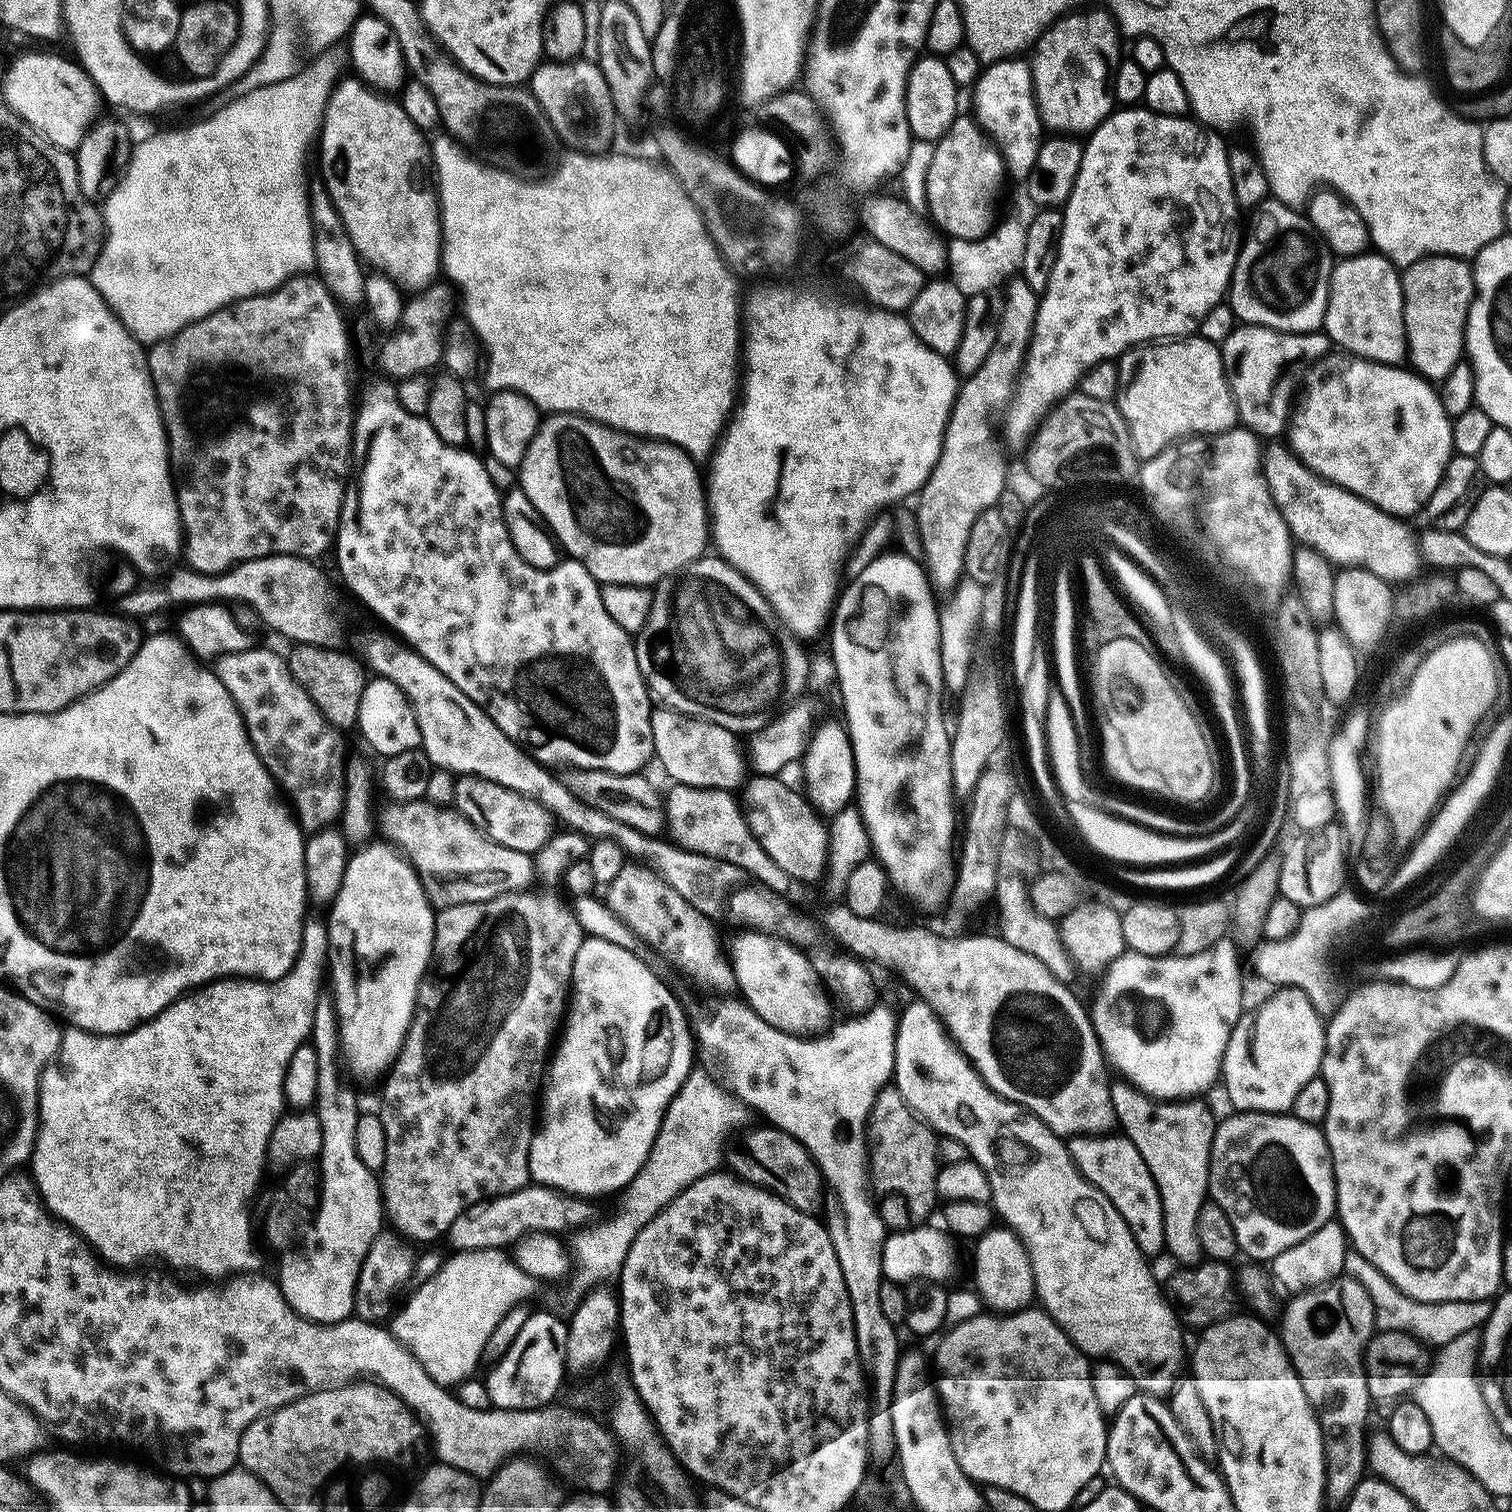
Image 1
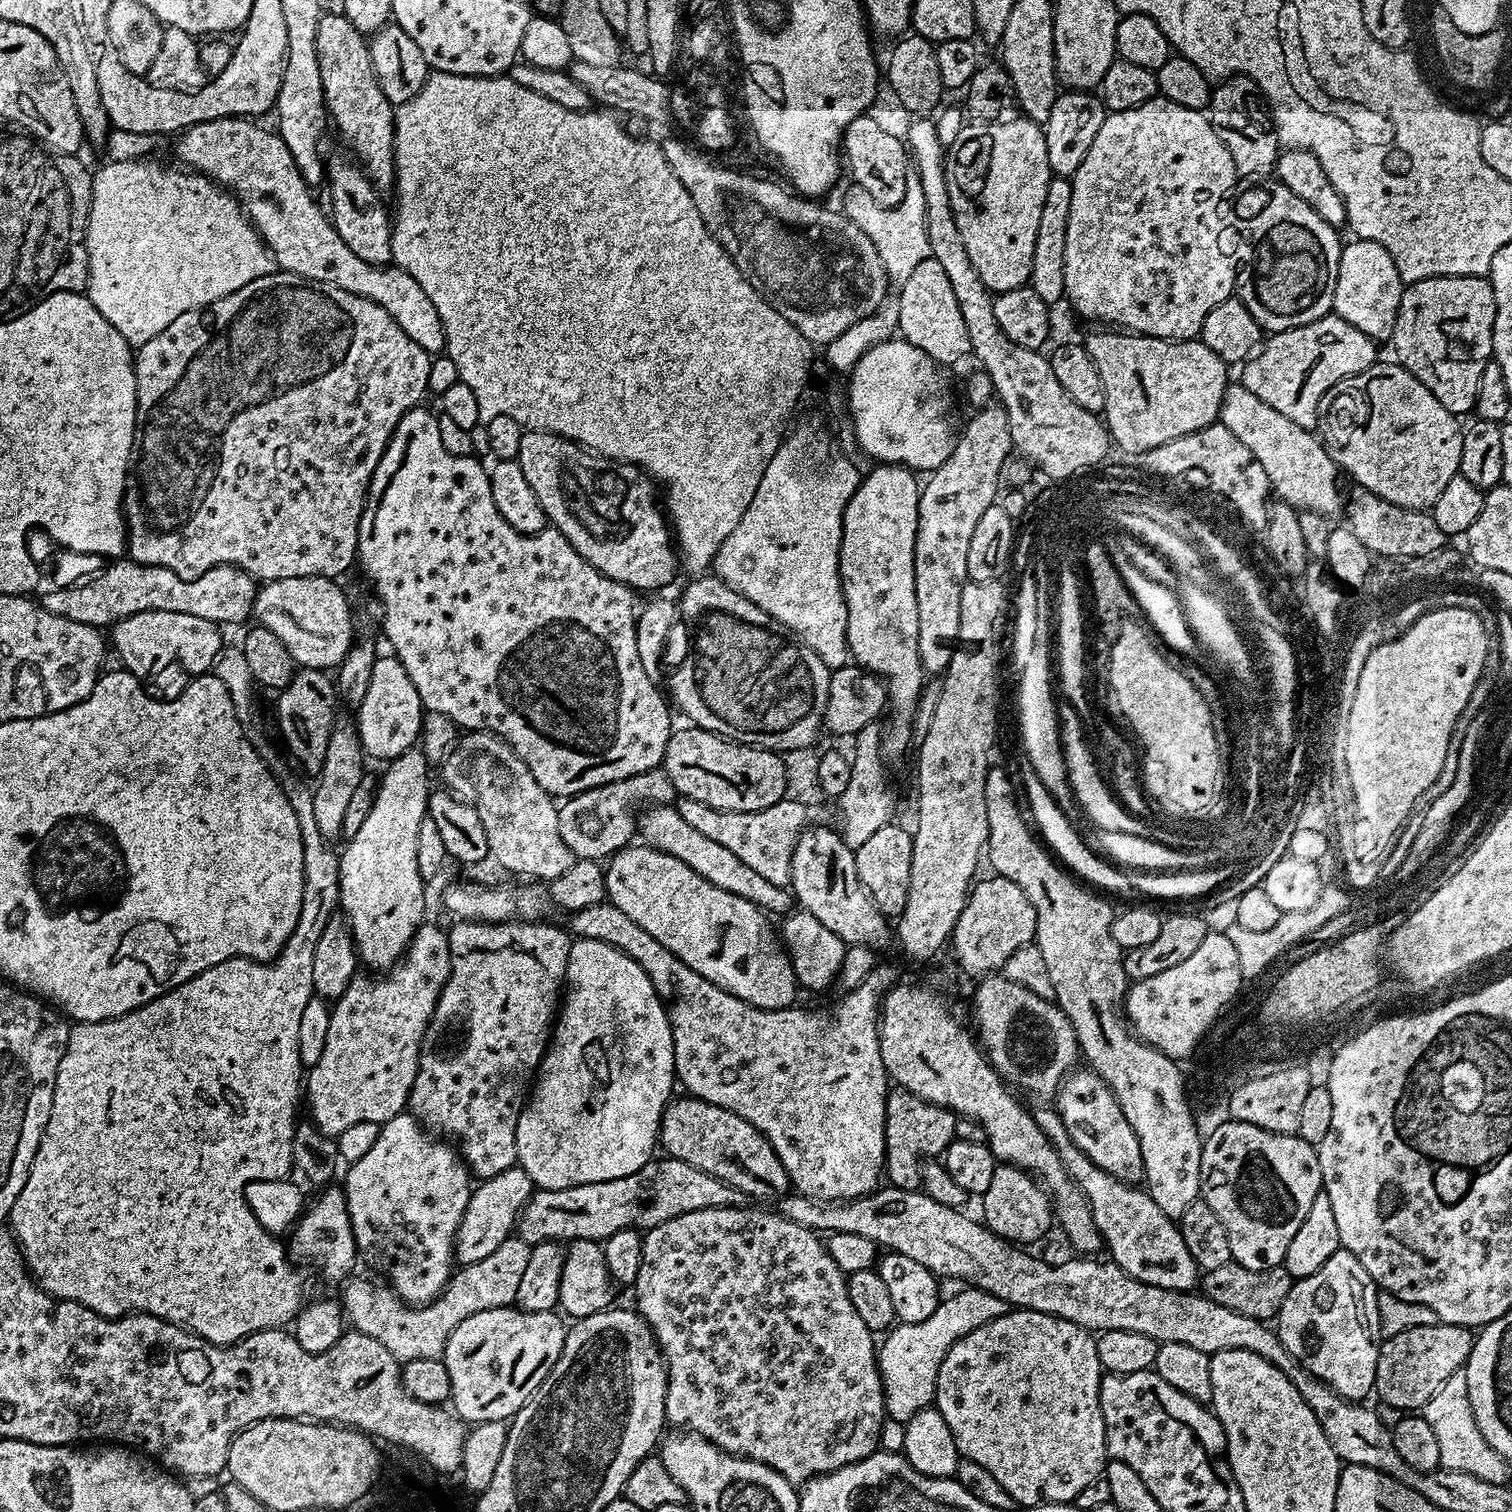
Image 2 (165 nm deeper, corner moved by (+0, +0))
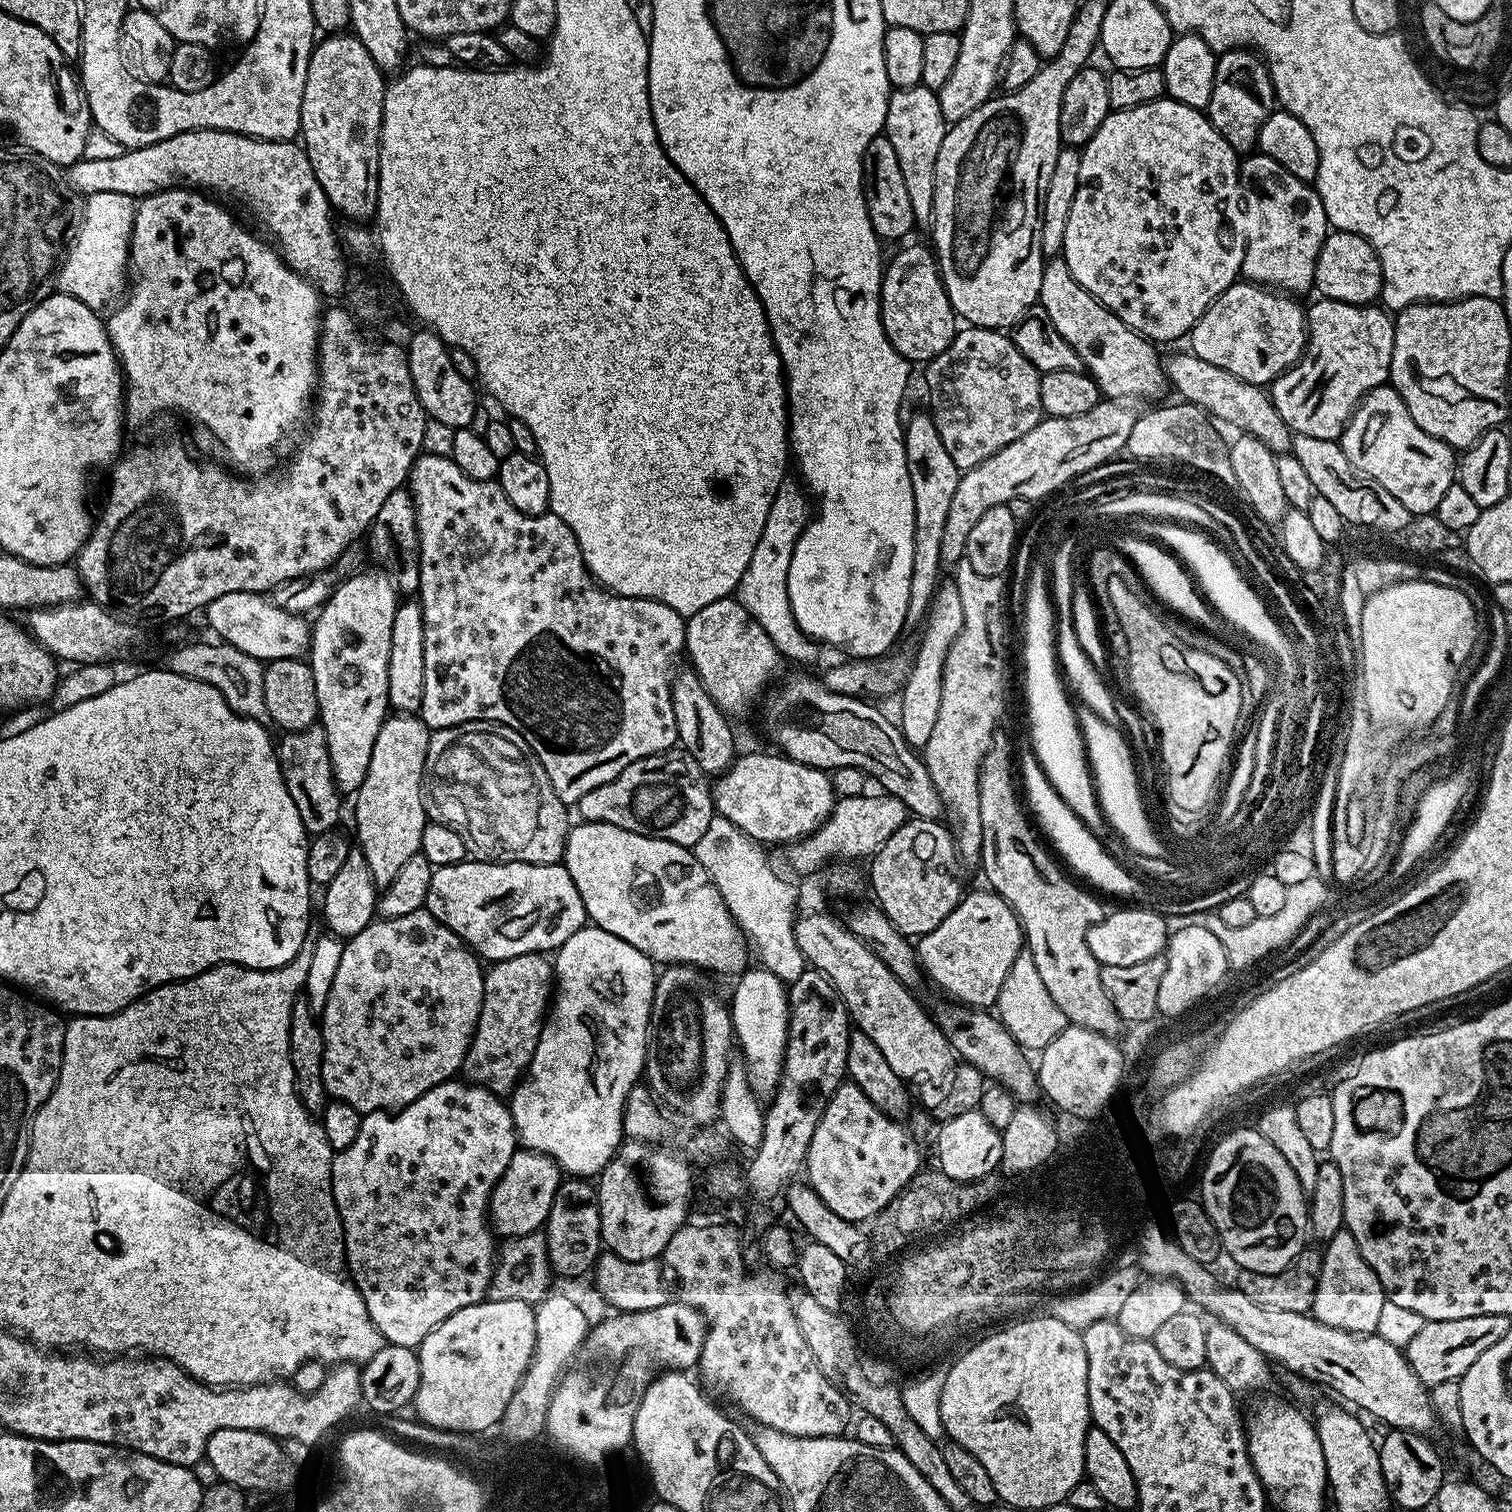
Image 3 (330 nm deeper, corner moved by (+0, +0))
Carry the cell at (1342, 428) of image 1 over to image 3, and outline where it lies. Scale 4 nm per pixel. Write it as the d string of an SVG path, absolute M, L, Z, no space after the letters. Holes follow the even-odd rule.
M1391 386L1375 388L1364 395L1356 411L1352 413L1352 419L1344 427L1338 443L1348 461L1362 475L1386 486L1386 490L1390 490L1390 494L1394 494L1394 498L1398 498L1398 502L1402 502L1402 506L1406 506L1406 510L1410 510L1416 518L1435 513L1438 502L1442 502L1442 494L1450 490L1458 476L1458 460L1453 448L1446 442L1426 434L1426 430L1422 430L1418 422L1410 418L1406 402Z

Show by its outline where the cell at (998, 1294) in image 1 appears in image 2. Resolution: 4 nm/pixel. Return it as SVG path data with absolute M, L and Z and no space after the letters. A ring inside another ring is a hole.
M1007 1162L994 1170L994 1178L990 1178L990 1190L984 1192L982 1203L984 1227L1017 1246L1032 1246L1028 1244L1042 1239L1048 1223L1054 1220L1054 1209L1048 1193L1024 1169L1014 1168Z

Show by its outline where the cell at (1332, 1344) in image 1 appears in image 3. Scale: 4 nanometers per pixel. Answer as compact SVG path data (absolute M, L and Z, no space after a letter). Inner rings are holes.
M1346 1230L1334 1234L1334 1238L1327 1241L1322 1248L1320 1278L1311 1315L1315 1316L1318 1322L1334 1326L1338 1330L1372 1334L1378 1326L1378 1317L1382 1315L1385 1299L1382 1282L1374 1269L1368 1265L1366 1258L1362 1258L1362 1250L1354 1234Z

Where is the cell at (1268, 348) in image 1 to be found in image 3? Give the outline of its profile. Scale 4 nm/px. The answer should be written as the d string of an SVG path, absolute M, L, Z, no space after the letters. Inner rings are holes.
M1316 298L1312 305L1307 305L1306 327L1308 339L1304 352L1270 385L1272 405L1295 435L1339 441L1364 395L1389 383L1396 326L1393 317L1383 307Z

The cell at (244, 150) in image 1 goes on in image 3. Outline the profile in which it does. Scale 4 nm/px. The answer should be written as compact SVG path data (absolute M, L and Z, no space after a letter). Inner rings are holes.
M94 194L83 203L84 217L80 220L76 241L67 245L66 255L54 276L54 284L61 293L78 298L86 306L100 310L103 309L103 304L111 305L125 291L136 204L133 197L126 194Z

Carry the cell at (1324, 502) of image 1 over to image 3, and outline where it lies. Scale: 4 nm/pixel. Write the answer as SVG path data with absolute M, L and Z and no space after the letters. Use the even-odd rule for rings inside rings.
M1190 350L1176 352L1163 361L1164 374L1168 383L1181 392L1183 399L1189 404L1196 404L1211 414L1217 421L1225 420L1228 424L1240 428L1241 433L1258 438L1274 453L1287 453L1292 446L1293 433L1288 424L1272 405L1271 395L1261 385L1251 384L1226 370L1222 366L1214 366L1211 362L1202 362Z

